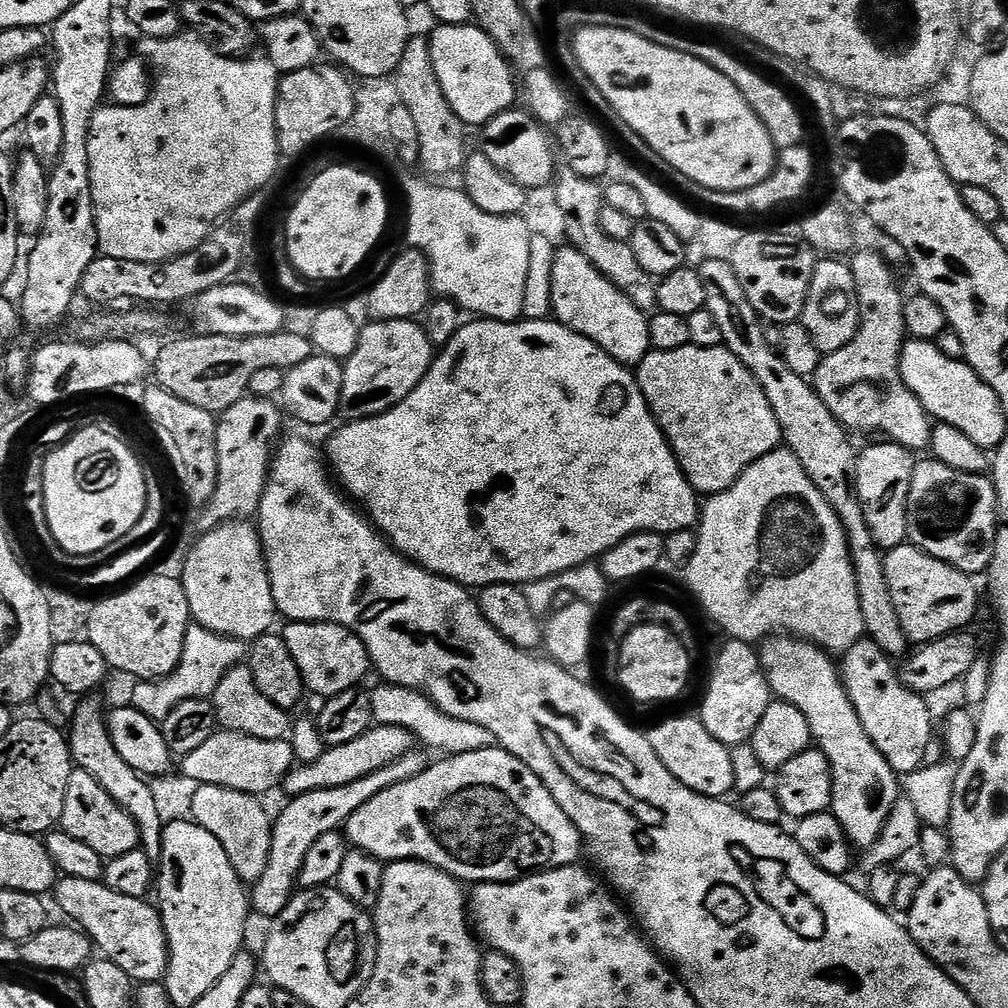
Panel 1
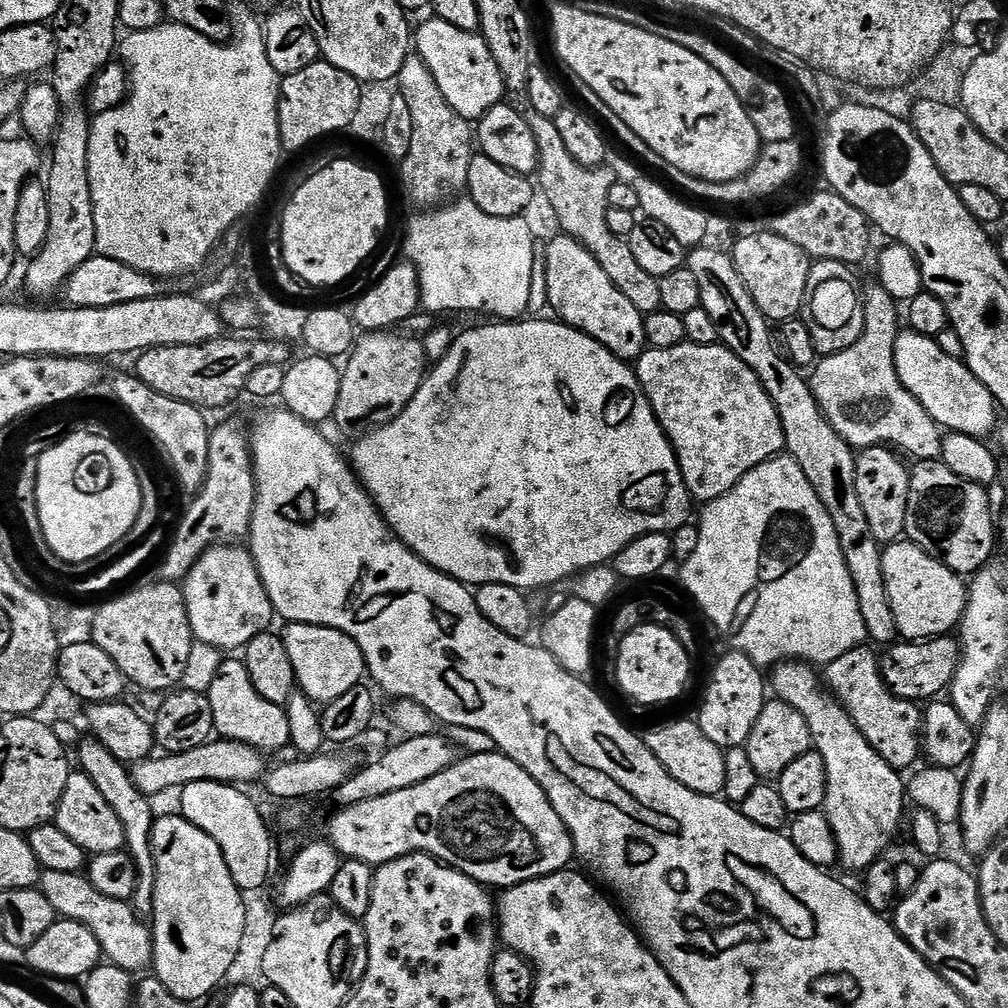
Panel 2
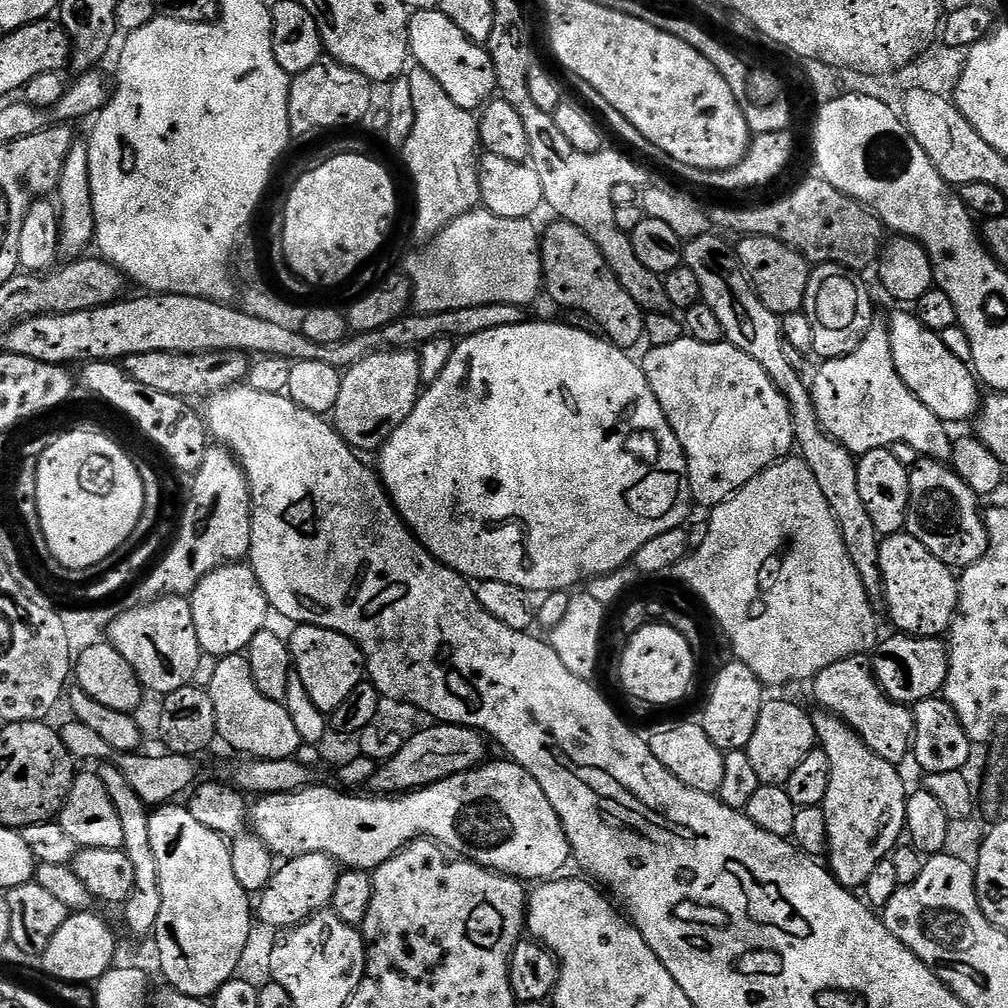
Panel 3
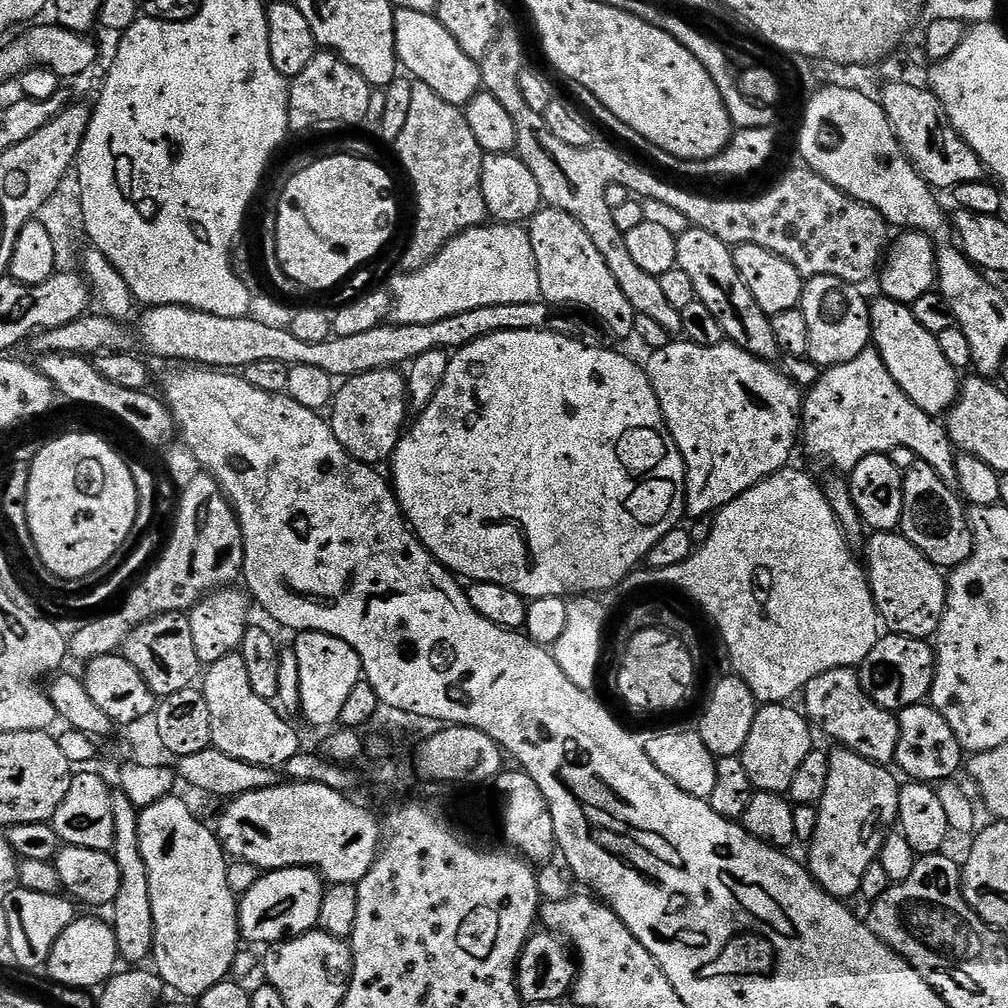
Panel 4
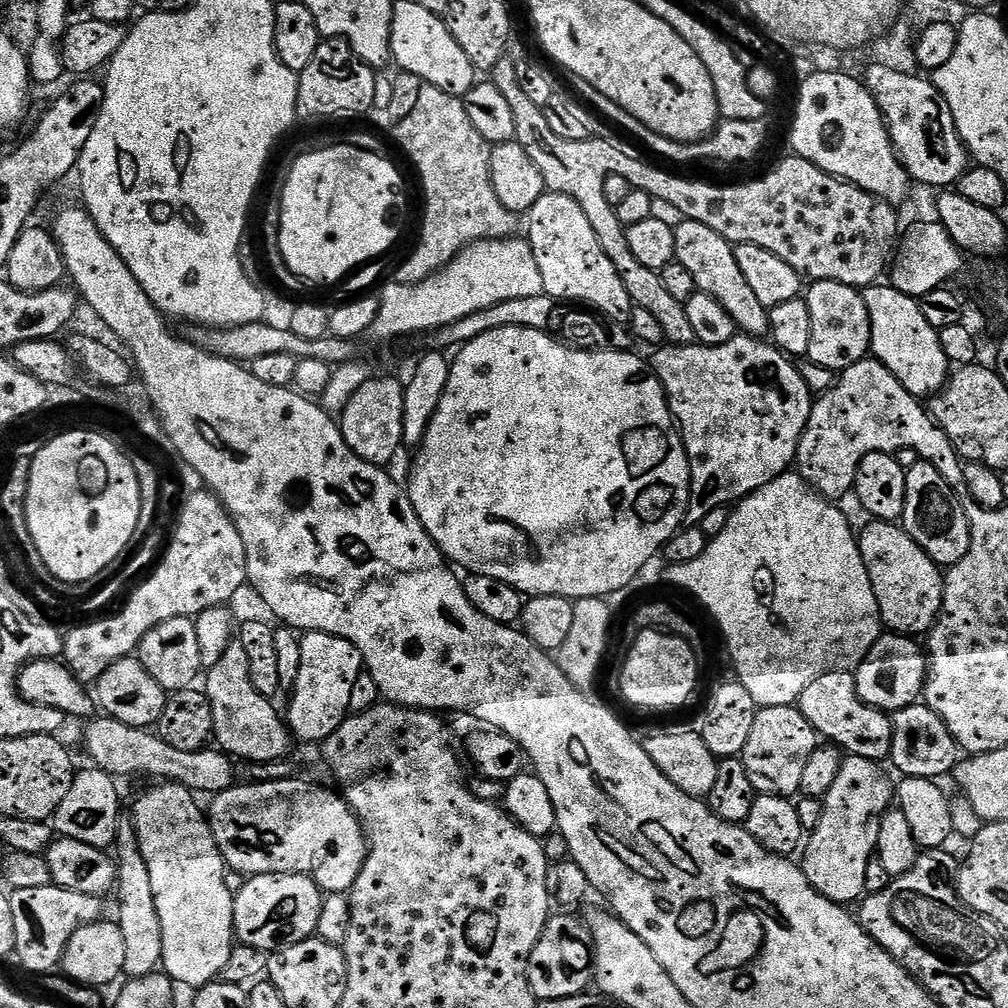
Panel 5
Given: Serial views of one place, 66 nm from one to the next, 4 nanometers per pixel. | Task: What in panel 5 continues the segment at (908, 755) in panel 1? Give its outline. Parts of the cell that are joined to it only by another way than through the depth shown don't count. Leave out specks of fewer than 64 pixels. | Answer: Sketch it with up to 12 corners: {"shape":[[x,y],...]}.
{"shape":[[827,672],[798,707],[817,737],[877,762],[891,715],[862,702],[852,672]]}

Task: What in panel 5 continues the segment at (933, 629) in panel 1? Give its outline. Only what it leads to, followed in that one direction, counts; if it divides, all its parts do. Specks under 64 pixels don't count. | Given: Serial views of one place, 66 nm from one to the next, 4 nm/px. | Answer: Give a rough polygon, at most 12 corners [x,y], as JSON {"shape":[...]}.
{"shape":[[899,523],[858,543],[883,627],[923,637],[945,573]]}

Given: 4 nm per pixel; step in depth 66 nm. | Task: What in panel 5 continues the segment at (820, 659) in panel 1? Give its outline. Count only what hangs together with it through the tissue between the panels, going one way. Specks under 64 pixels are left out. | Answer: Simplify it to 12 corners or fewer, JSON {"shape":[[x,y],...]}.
{"shape":[[845,755],[802,848],[810,886],[865,895],[894,780]]}

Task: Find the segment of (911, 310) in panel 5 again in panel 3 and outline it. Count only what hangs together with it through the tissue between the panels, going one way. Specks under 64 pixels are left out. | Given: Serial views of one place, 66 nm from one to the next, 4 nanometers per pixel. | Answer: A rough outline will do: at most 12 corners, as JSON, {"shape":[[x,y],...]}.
{"shape":[[911,311],[888,337],[902,382],[939,420],[971,421],[973,369]]}

